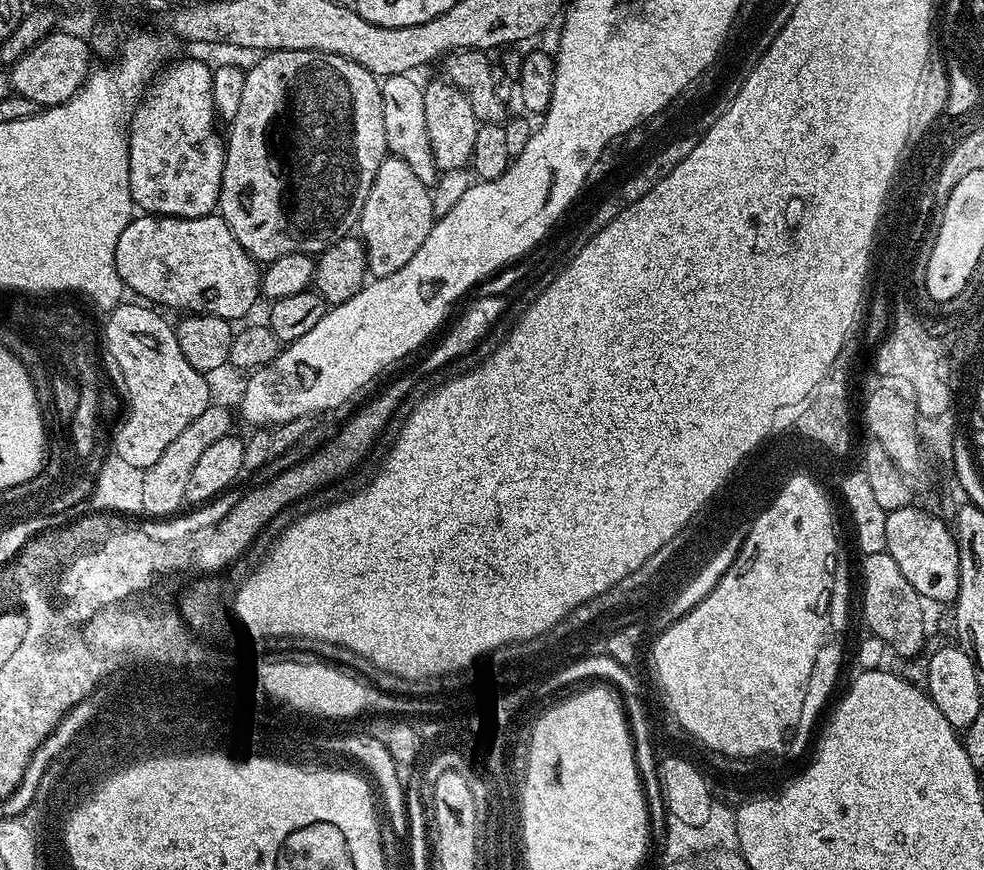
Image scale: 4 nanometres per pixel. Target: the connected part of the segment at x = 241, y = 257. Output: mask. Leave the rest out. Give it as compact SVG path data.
M219 214L202 218L178 218L177 216L137 215L122 230L116 247L116 269L124 280L125 289L137 292L145 301L164 308L177 308L180 314L217 316L229 322L237 322L261 299L261 265L234 238L227 222Z

